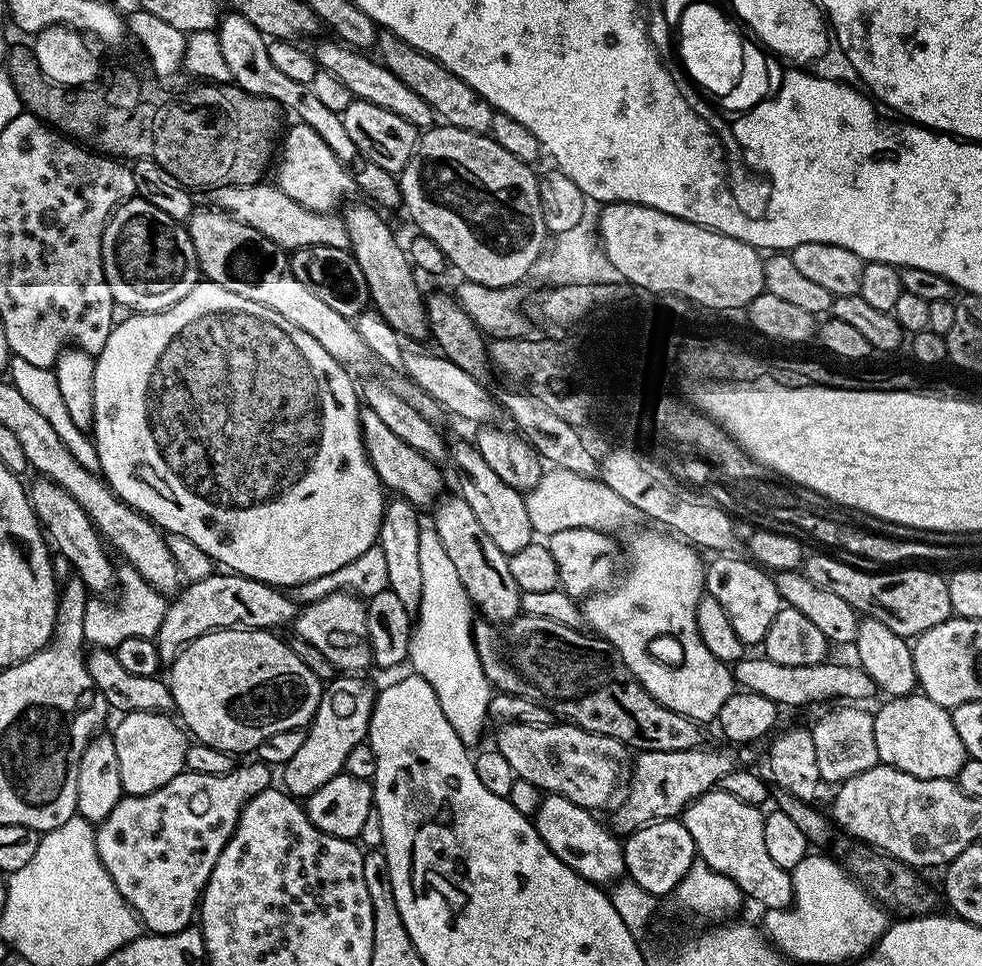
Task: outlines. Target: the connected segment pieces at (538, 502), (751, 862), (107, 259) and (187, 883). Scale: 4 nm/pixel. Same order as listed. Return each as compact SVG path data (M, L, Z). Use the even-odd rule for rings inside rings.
M558 467L547 469L538 486L525 495L525 500L533 533L542 538L561 530L580 528L595 528L599 532L614 534L622 526L638 528L648 520L636 506L615 494L601 479Z
M713 790L702 794L697 800L692 801L682 813L682 819L686 830L690 830L690 838L694 838L694 846L696 847L696 855L704 864L713 868L718 874L726 875L733 880L739 887L745 897L753 896L758 903L761 904L761 909L767 910L769 908L787 908L792 903L792 873L789 869L779 868L775 862L770 858L770 854L766 854L766 838L764 837L764 818L765 813L761 811L757 805L747 804L746 802L738 802L738 798L734 798L734 794L726 794L722 790Z
M139 198L125 200L109 215L102 238L102 262L113 301L130 306L136 314L161 312L174 306L174 302L182 302L182 298L186 298L186 294L190 294L190 290L194 290L196 283L202 279L200 263L187 227L181 221L170 218L170 214L162 214L162 210L149 200Z
M259 762L244 764L241 768L240 765L233 767L232 771L228 772L225 776L194 774L185 770L178 773L174 778L170 778L170 782L166 782L166 786L162 786L150 794L121 796L118 806L114 806L114 810L110 810L110 814L106 814L106 818L95 825L98 858L102 858L102 866L106 866L106 870L110 874L114 886L118 886L118 894L122 894L122 898L132 907L132 911L140 919L141 925L149 933L157 936L172 936L175 932L181 932L182 929L189 927L193 923L194 917L198 912L200 897L204 895L204 887L207 886L210 874L218 862L218 854L222 854L226 842L234 834L236 823L246 806L246 802L250 802L250 798L254 798L254 794L262 794L262 790L273 787L274 780L272 780L272 772L273 769L269 765Z

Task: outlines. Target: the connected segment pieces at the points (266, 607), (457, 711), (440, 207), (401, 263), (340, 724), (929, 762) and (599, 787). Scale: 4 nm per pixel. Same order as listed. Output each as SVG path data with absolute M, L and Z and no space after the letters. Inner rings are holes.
M213 574L201 580L193 580L171 597L161 630L155 637L161 661L175 660L180 649L186 647L191 640L197 640L202 634L214 632L218 628L280 630L276 628L283 624L291 625L295 621L298 605L289 598L287 591L279 590L271 584L263 584L254 578L223 575Z
M421 527L420 553L422 602L419 612L414 616L407 663L412 664L411 671L415 675L426 678L426 682L434 686L434 694L438 694L438 706L442 706L446 722L454 726L454 734L458 734L463 744L475 746L484 732L484 722L489 721L488 707L494 689L482 670L476 644L472 641L474 609L462 586L462 578L458 578L458 570L454 570L454 562L450 562L435 527Z
M441 123L419 133L416 149L404 171L399 173L402 208L420 227L417 228L419 235L429 236L467 283L510 288L521 283L519 280L535 266L540 251L542 256L546 248L540 182L537 173L532 171L533 165L514 158L514 154L498 146L491 135Z
M352 204L348 209L345 207L342 219L348 231L351 254L358 266L362 266L362 274L366 274L371 307L380 312L387 324L401 337L420 340L429 335L430 329L426 300L423 295L420 297L420 288L416 285L417 273L408 258L405 245L396 241L391 226L379 216L381 213L375 207L369 207L364 204Z
M340 674L323 685L318 710L312 715L312 723L304 733L304 741L298 754L294 754L294 758L290 758L290 762L282 766L282 788L288 795L306 798L314 794L314 790L326 786L330 778L344 772L344 763L350 750L367 741L378 692L375 687L372 689L366 681L360 679L364 678L356 674Z
M923 694L893 696L883 702L885 704L874 712L874 742L878 745L881 764L889 764L906 774L914 774L918 778L951 780L960 773L966 753L962 746L962 738L958 738L958 730L954 730L952 713L949 709L938 706L938 702L934 702Z
M505 724L499 730L495 751L510 762L519 779L530 782L541 793L565 796L589 810L602 807L615 794L630 768L630 752L622 741L587 732L574 724Z

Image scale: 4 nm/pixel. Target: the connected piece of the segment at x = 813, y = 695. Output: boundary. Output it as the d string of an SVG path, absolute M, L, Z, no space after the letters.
M749 655L737 660L734 665L734 680L745 692L762 694L762 698L770 698L777 706L784 704L788 708L800 708L803 704L818 704L822 700L836 702L864 702L872 695L877 695L876 683L866 674L866 670L859 663L828 664L821 662L810 666L782 666L778 662L769 660L763 655Z

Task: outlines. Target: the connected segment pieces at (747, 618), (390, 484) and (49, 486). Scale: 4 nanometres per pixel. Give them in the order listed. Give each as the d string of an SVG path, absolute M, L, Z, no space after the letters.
M736 554L717 555L707 561L704 569L704 587L707 595L722 602L722 610L726 610L730 626L734 626L734 634L738 634L743 644L763 645L766 630L770 630L770 622L774 622L774 614L778 614L782 601L775 579L760 564L748 558L739 560Z
M366 406L360 410L360 429L364 435L364 449L368 451L368 461L374 466L385 489L392 491L393 488L396 491L393 493L399 494L420 510L424 510L427 504L432 506L437 503L438 497L445 491L444 476L440 473L441 465L437 461L418 454L414 446L406 446L406 442L402 442L398 434L393 434L378 419L378 414Z
M43 478L36 480L29 487L31 506L55 551L58 554L60 552L66 558L67 562L73 567L73 573L82 578L83 584L91 593L98 596L106 594L104 592L115 587L116 566L108 558L103 537L93 526L92 520L86 512L78 506L78 502L75 502L74 498L67 494L66 490L63 490L52 480Z

